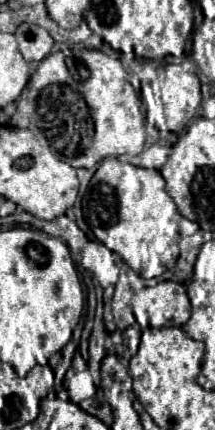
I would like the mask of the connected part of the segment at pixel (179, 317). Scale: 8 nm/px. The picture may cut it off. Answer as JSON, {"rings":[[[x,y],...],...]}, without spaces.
{"rings":[[[161,281],[145,287],[131,299],[133,315],[141,329],[183,325],[189,319],[189,299],[185,287],[175,281]]]}

